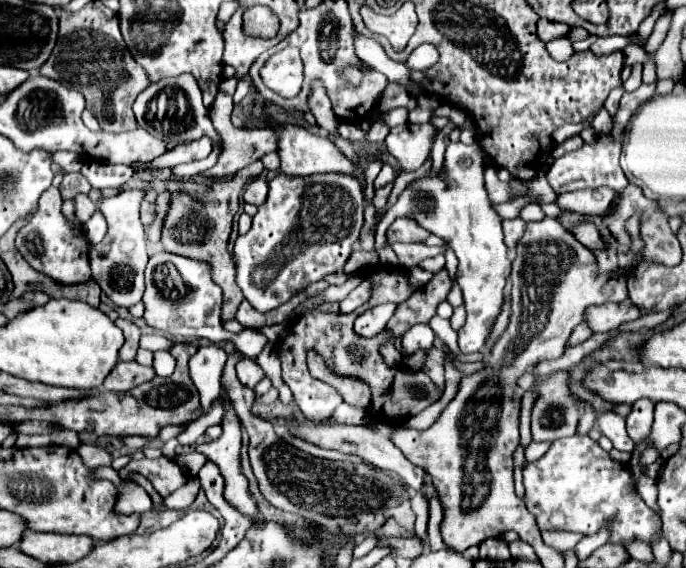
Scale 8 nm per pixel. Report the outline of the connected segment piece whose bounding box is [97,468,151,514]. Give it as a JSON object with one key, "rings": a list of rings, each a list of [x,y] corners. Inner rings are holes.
{"rings":[[[99,468],[97,474],[101,478],[115,482],[117,486],[117,500],[113,510],[115,514],[135,514],[135,512],[151,510],[151,498],[143,488],[139,488],[139,484],[131,480],[121,480],[119,472],[113,468]]]}

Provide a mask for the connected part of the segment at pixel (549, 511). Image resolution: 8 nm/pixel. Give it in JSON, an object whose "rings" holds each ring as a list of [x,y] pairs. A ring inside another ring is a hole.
{"rings":[[[579,434],[555,440],[537,462],[527,464],[523,470],[525,504],[537,516],[541,530],[573,530],[593,534],[605,526],[607,518],[611,518],[611,542],[619,544],[629,538],[651,542],[661,528],[661,520],[637,492],[629,490],[629,482],[631,476],[627,466],[613,462],[597,442]]]}

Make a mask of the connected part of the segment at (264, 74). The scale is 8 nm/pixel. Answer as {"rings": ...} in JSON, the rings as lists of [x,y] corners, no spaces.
{"rings":[[[285,48],[273,54],[261,68],[261,78],[267,88],[283,98],[293,98],[301,92],[303,62],[297,48]]]}

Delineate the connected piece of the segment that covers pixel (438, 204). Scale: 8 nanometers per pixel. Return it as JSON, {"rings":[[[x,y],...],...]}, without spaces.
{"rings":[[[451,142],[445,152],[443,170],[439,174],[427,174],[423,178],[413,180],[397,200],[397,208],[389,208],[381,218],[375,232],[375,248],[381,256],[381,264],[393,264],[393,252],[387,246],[385,232],[395,218],[411,218],[427,232],[445,240],[447,246],[453,248],[459,266],[457,266],[457,282],[463,292],[467,322],[459,330],[459,350],[463,354],[479,352],[489,336],[491,324],[501,312],[503,304],[503,288],[507,276],[511,274],[511,262],[507,258],[507,246],[503,242],[501,222],[503,218],[495,212],[489,194],[483,182],[483,154],[479,144],[461,144]]]}

